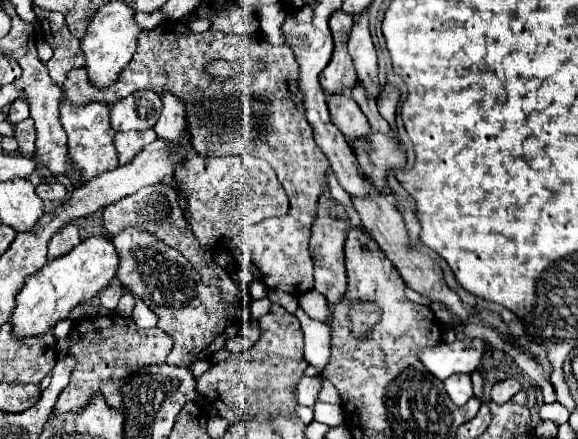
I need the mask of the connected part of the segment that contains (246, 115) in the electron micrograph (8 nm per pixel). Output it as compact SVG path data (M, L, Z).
M164 21L156 29L142 31L138 35L138 47L128 63L128 67L120 73L120 81L112 87L106 89L94 89L88 83L86 69L72 69L66 73L66 83L60 87L62 97L70 101L70 105L80 107L86 103L102 101L108 105L114 105L116 101L128 97L136 89L152 89L156 93L162 91L172 91L176 97L180 97L186 103L186 121L190 127L190 139L192 147L200 155L238 155L240 151L246 155L256 155L266 159L276 175L282 187L286 189L286 195L290 199L290 211L286 217L270 217L262 219L260 223L244 229L240 245L234 249L234 259L238 267L246 267L256 281L264 283L268 289L280 289L286 291L294 297L300 297L314 289L314 265L308 253L308 241L312 235L312 221L316 219L316 209L318 209L318 199L324 191L324 173L328 169L328 159L316 145L312 137L312 127L306 121L306 115L302 111L302 93L298 91L296 77L298 77L298 63L294 59L294 53L288 45L274 47L266 39L248 39L248 47L258 47L258 59L264 63L264 69L254 71L254 73L240 73L238 75L238 85L234 85L232 79L220 81L212 79L206 75L202 69L206 63L212 59L234 59L236 57L236 45L238 45L238 57L246 51L244 47L244 37L234 37L234 35L222 35L222 33L192 33L186 29L182 21Z

